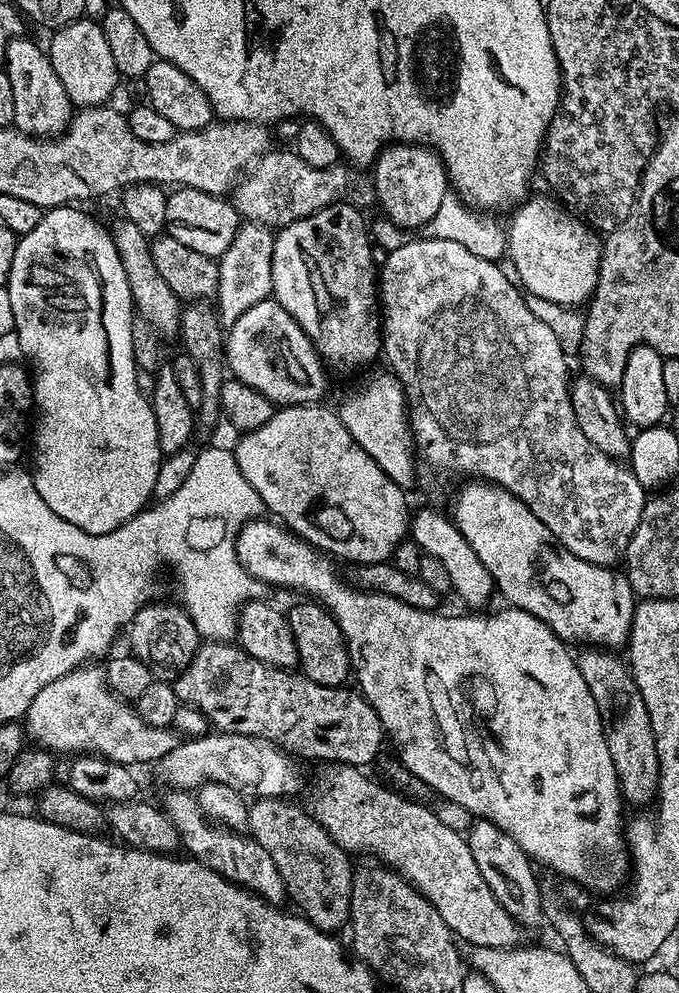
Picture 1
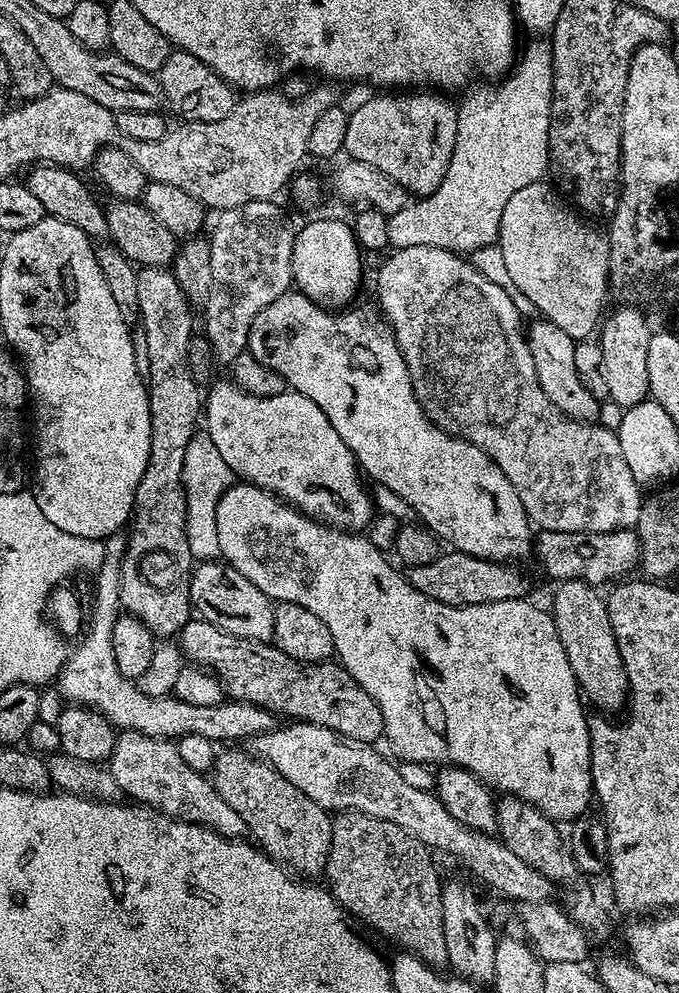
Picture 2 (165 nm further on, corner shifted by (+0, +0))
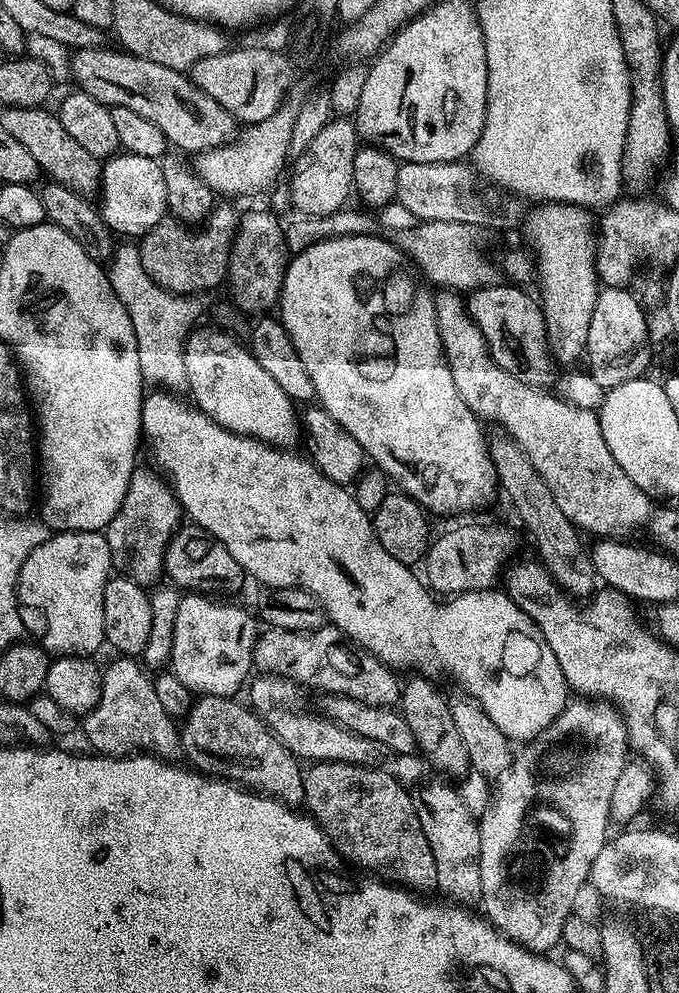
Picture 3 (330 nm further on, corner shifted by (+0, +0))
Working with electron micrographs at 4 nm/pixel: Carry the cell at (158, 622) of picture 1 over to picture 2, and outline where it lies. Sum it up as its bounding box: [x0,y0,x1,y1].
[120,266,202,638]

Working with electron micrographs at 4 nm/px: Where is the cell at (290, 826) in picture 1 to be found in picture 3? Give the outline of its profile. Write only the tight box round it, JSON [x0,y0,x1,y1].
[179,696,304,806]

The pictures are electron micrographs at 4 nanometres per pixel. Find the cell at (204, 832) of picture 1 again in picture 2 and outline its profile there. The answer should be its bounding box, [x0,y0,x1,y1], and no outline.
[106,731,245,838]

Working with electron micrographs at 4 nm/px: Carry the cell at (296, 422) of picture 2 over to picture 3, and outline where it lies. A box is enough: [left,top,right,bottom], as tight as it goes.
[184,326,302,450]

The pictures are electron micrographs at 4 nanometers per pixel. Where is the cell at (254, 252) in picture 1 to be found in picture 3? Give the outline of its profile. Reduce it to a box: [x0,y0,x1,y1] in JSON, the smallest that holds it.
[228,210,288,314]

